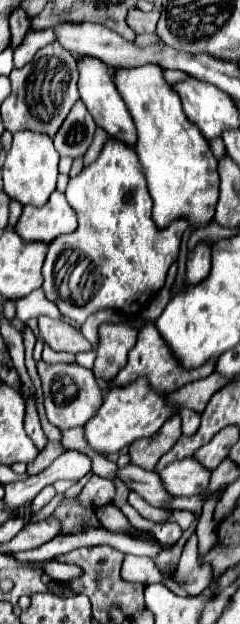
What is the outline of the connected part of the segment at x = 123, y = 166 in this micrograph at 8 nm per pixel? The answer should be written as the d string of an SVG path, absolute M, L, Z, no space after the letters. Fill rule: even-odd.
M109 138L105 142L103 150L99 152L97 160L89 166L83 166L83 170L75 178L69 178L65 196L67 196L67 202L71 204L71 208L77 212L79 226L75 232L61 234L49 242L49 252L47 252L47 258L42 267L43 280L45 280L42 289L45 296L59 306L59 310L65 318L73 320L79 326L87 320L89 314L103 310L103 308L121 310L125 314L137 314L143 308L143 304L155 292L161 290L169 266L177 260L181 236L189 228L187 218L177 218L167 228L157 228L157 224L151 218L153 200L147 190L147 180L145 180L143 172L139 172L139 164L135 164L135 150L117 138ZM65 250L77 250L79 254L83 254L89 260L89 264L91 264L89 276L93 278L91 286L75 286L75 284L67 286L69 280L67 280L65 268L55 268L57 258Z

